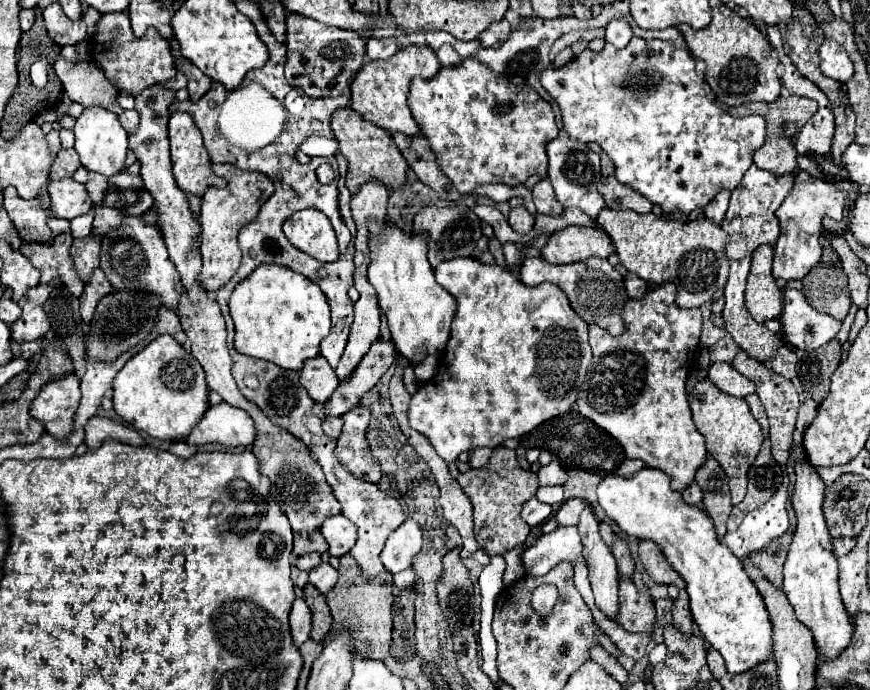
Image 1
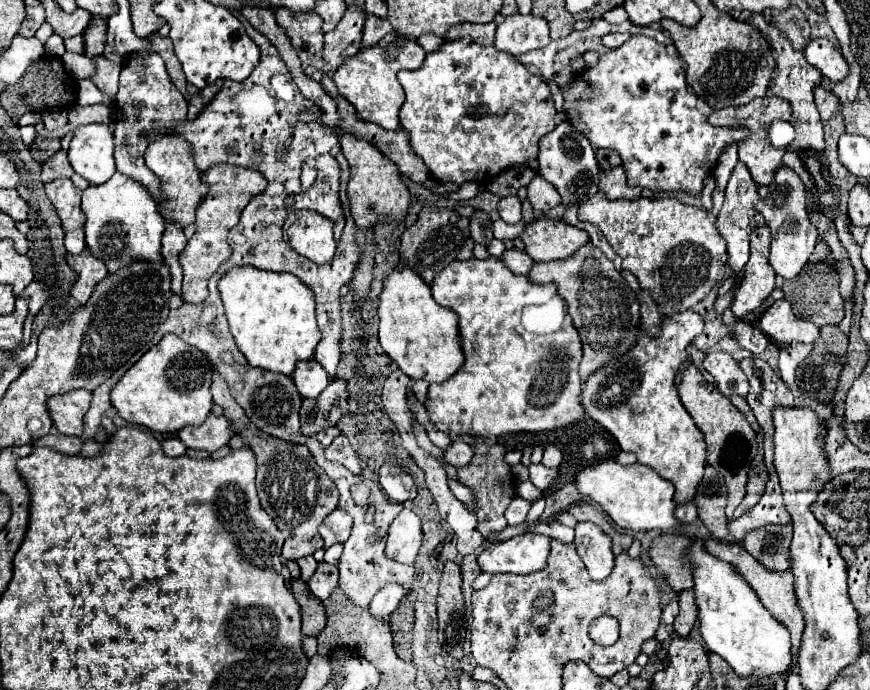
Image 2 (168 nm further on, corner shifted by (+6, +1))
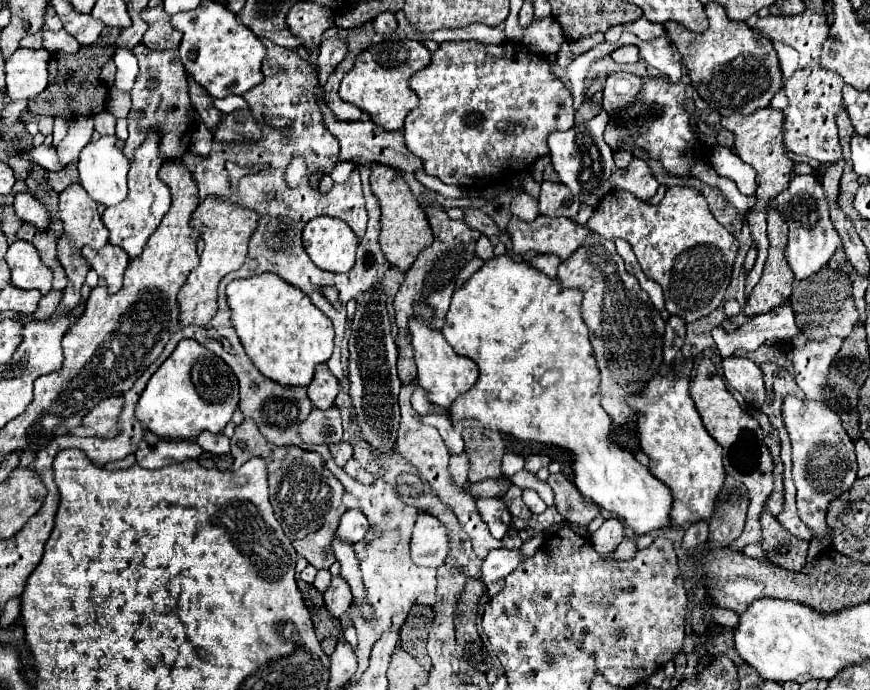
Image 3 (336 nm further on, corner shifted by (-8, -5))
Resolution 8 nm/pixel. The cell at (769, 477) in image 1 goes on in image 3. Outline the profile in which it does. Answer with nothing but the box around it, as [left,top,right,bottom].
[766,460,784,516]

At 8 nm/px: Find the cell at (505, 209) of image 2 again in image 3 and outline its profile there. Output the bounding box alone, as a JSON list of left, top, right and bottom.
[512,192,538,222]

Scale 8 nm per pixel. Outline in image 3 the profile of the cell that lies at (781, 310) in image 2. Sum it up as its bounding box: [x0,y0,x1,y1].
[712,304,800,358]

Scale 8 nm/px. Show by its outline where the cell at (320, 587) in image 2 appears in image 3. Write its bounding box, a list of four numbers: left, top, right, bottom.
[324,576,352,618]

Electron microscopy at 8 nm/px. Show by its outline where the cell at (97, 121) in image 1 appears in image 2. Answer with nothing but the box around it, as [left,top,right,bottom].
[68,124,116,184]

